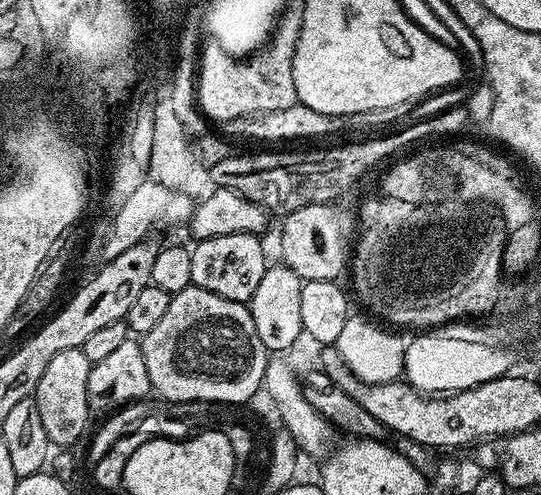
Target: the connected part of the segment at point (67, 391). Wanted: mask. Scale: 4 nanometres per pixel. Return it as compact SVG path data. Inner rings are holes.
M83 348L62 350L62 354L54 354L50 358L50 366L36 383L34 399L36 409L42 418L42 430L46 430L49 441L56 446L72 446L84 432L88 424L90 409L86 398L86 382L90 378L92 361L86 358Z

